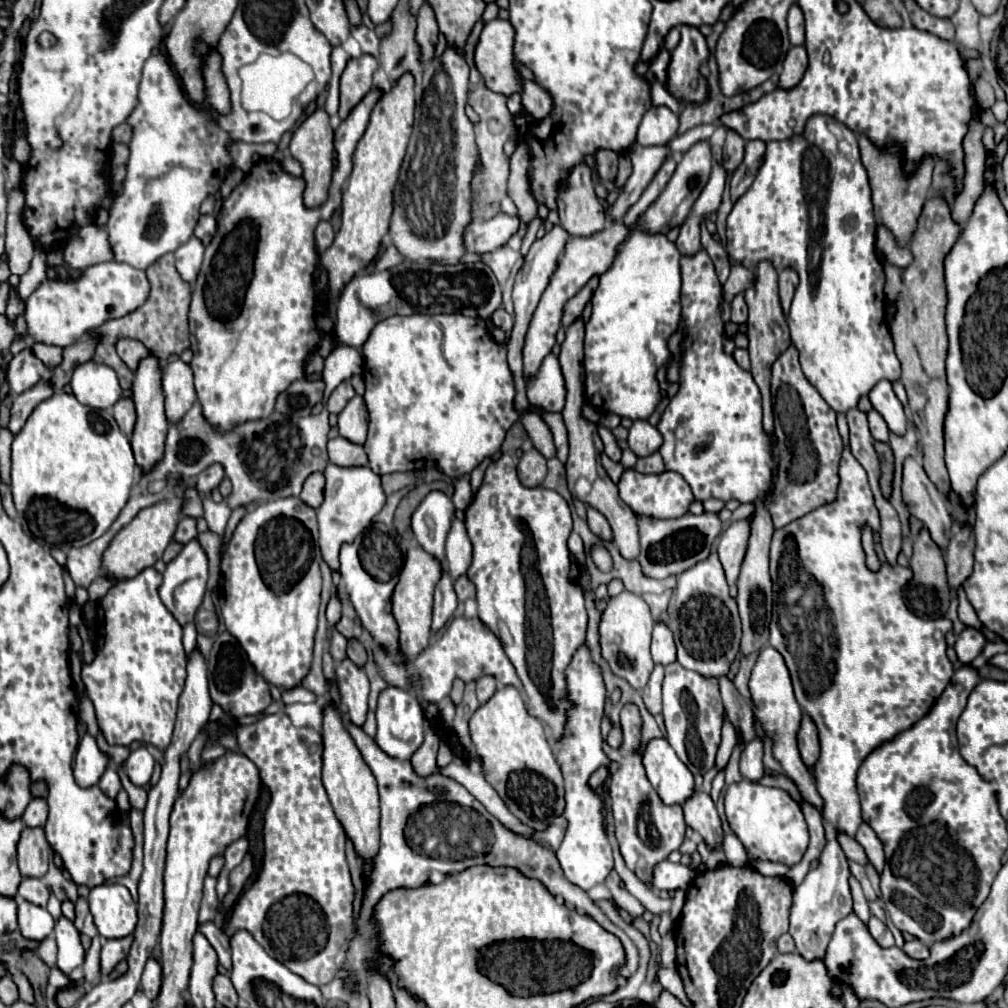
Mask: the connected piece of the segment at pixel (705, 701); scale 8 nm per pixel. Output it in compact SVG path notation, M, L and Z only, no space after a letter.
M679 662L667 664L663 682L663 718L667 728L665 738L681 762L693 774L705 774L715 764L715 754L721 742L723 704L717 680L707 680L705 676L683 668Z

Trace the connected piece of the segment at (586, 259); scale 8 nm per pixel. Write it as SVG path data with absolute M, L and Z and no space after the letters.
M615 222L615 224L605 226L605 230L593 234L589 238L569 238L567 240L565 250L563 250L563 254L557 260L557 268L555 268L555 272L553 272L553 276L549 280L549 286L545 288L545 292L541 296L541 302L539 302L539 306L537 306L533 318L531 318L529 330L527 330L525 348L523 348L523 364L525 364L523 372L525 372L525 378L533 376L539 370L543 358L551 352L551 348L555 344L555 334L561 328L563 304L571 296L575 296L587 284L587 280L591 276L603 274L611 266L611 262L613 262L613 258L617 254L617 246L625 238L627 238L627 228L623 226L623 222Z

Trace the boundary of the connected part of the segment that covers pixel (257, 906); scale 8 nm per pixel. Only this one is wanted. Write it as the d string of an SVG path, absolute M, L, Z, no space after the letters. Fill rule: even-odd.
M277 712L265 716L249 726L235 728L235 738L239 752L245 754L261 774L261 782L269 790L269 806L265 810L265 826L263 826L263 868L257 880L247 888L231 914L231 920L225 928L227 936L233 936L237 930L247 930L263 950L285 964L291 972L299 974L307 982L321 986L335 978L335 956L347 944L347 932L353 924L353 884L349 866L345 860L345 830L341 822L335 818L331 802L321 782L321 752L323 740L321 734L313 728L297 728L291 724L285 712ZM293 896L305 896L315 902L283 902L295 900Z

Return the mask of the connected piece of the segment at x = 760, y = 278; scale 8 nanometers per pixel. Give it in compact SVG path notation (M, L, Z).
M761 262L757 266L757 280L751 288L745 290L745 302L749 306L749 320L747 320L747 336L749 336L749 356L751 356L751 374L755 384L761 390L763 396L763 428L771 436L773 434L773 408L771 408L771 392L769 392L769 380L771 380L771 364L779 358L781 352L785 352L791 346L787 320L783 316L781 304L779 304L779 292L777 292L777 272L771 266L771 262Z

